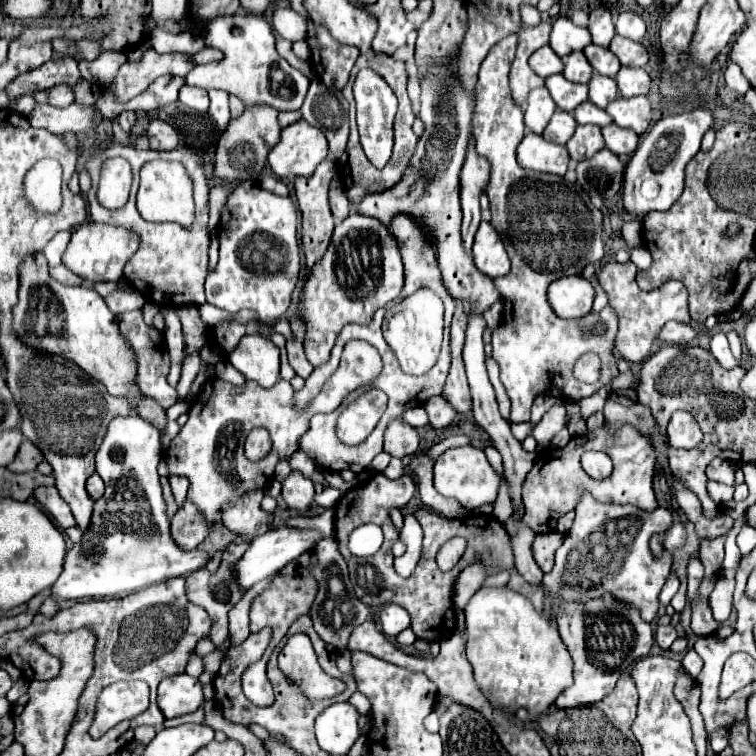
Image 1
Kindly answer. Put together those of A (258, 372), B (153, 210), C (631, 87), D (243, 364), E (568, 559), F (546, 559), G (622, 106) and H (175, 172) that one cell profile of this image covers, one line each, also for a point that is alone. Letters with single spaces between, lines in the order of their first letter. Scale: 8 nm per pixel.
A D
B H
C
E
F
G

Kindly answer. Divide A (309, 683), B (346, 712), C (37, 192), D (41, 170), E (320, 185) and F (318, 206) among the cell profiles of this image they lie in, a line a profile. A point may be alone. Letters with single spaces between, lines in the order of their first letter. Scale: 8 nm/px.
A
B
C D
E F

